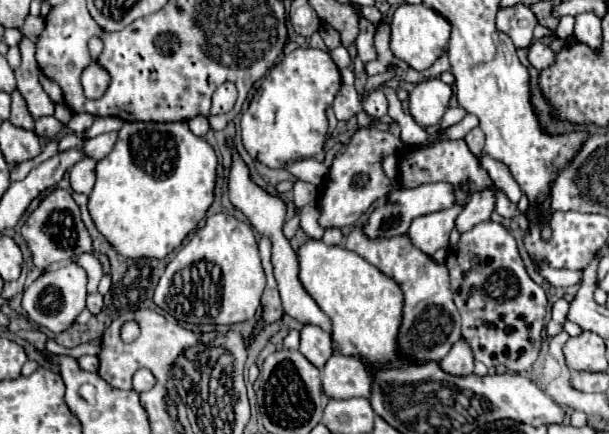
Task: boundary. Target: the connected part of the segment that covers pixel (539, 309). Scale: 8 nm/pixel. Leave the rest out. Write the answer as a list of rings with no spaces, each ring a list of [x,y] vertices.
[[[494,221],[478,223],[474,229],[462,233],[460,241],[454,247],[450,247],[446,267],[450,271],[454,303],[462,315],[462,339],[470,345],[474,359],[482,361],[488,369],[504,365],[510,373],[528,371],[532,363],[538,359],[538,353],[542,349],[542,329],[548,301],[544,289],[528,277],[514,237],[500,223]]]

